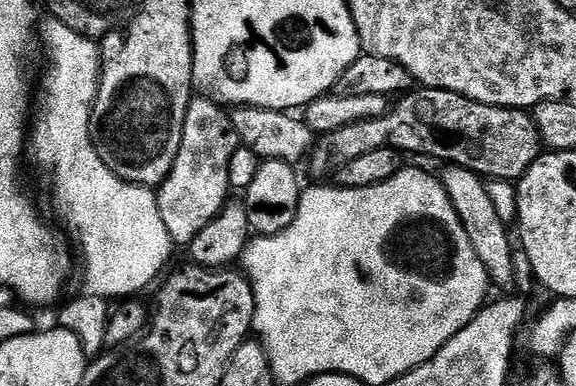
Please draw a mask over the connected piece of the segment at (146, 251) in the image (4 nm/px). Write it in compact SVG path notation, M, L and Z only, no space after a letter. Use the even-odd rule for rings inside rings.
M46 17L40 23L40 39L42 35L42 43L46 46L46 55L50 58L50 68L42 75L42 84L36 87L36 99L38 95L38 112L33 112L32 126L28 131L28 159L35 163L44 174L50 175L50 195L54 198L54 211L58 214L60 222L66 226L69 242L76 248L77 254L80 256L80 267L82 263L82 283L85 294L95 295L109 301L126 301L137 291L142 291L158 274L161 276L167 270L166 262L170 259L170 250L172 244L168 237L168 229L164 229L164 221L160 218L160 209L158 208L157 194L149 187L141 187L135 183L124 181L120 177L116 177L116 173L112 173L112 169L108 169L108 165L104 165L104 161L100 161L100 153L96 153L96 149L92 145L92 137L90 136L90 118L92 117L92 109L96 101L96 93L98 92L98 77L102 74L102 56L100 47L93 39L89 39L87 35L76 33L72 29L68 29L68 25L64 25L59 19Z

